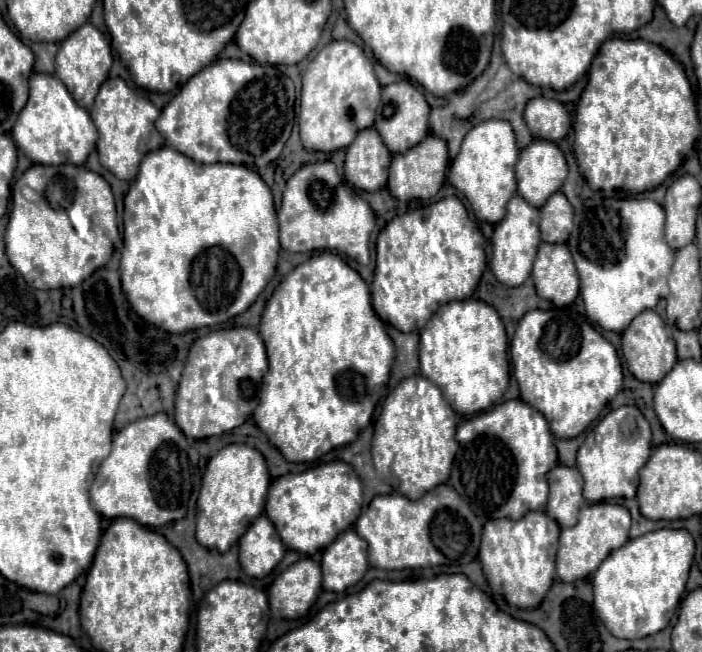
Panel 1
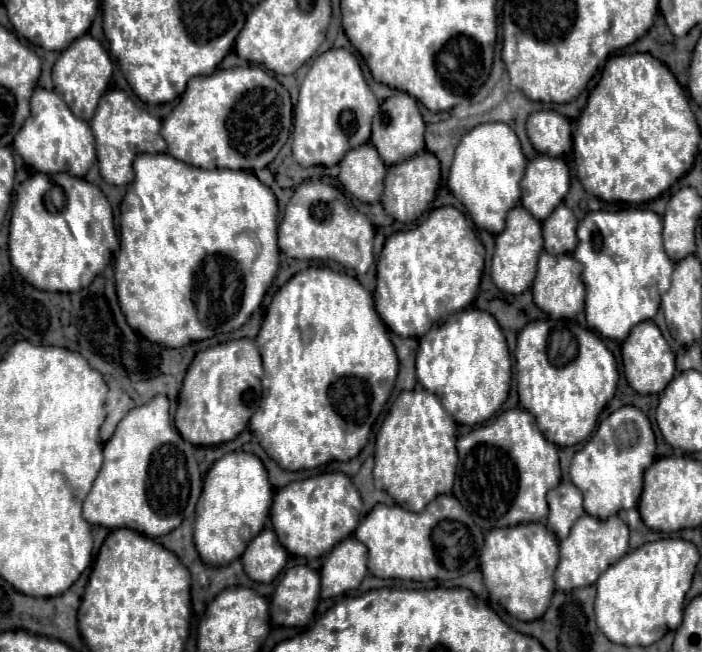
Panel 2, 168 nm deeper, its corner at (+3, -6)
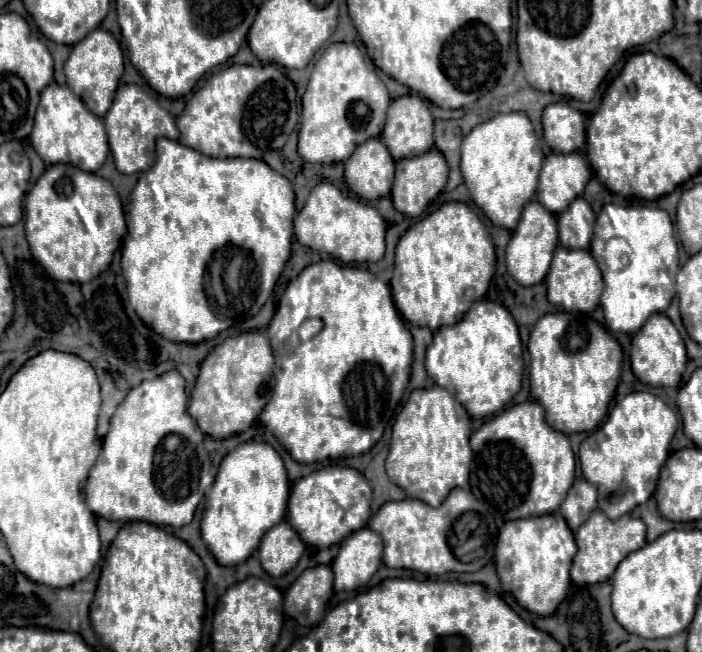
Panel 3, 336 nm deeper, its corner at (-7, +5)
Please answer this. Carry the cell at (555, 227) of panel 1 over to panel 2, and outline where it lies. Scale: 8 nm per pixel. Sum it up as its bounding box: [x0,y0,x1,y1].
[542,204,578,256]

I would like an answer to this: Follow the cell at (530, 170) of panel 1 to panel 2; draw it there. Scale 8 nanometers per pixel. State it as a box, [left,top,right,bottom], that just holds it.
[522,154,570,220]

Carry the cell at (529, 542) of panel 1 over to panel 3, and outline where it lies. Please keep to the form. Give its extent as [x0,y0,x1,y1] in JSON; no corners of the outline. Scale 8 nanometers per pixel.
[494,513,576,615]

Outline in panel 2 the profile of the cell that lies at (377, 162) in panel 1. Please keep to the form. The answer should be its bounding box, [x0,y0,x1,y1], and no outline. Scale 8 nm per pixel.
[338,144,386,204]

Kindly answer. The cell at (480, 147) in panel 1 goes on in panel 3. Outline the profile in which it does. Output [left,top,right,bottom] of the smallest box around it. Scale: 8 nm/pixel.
[460,113,544,229]

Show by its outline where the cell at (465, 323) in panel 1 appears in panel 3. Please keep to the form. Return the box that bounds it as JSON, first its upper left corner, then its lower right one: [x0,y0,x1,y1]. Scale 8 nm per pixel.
[426,301,524,419]

